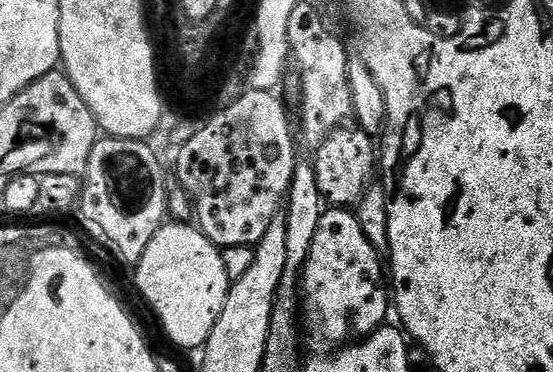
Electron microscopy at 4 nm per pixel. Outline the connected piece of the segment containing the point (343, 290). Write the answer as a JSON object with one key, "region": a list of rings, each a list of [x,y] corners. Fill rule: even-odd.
{"region":[[[330,207],[322,211],[314,241],[311,242],[310,254],[306,258],[304,271],[300,275],[300,291],[303,293],[303,324],[317,340],[333,346],[345,346],[350,342],[358,342],[372,335],[374,331],[386,323],[385,315],[391,312],[391,296],[381,285],[383,280],[383,260],[367,242],[367,234],[363,234],[363,226],[359,226],[356,211],[349,208]]]}

